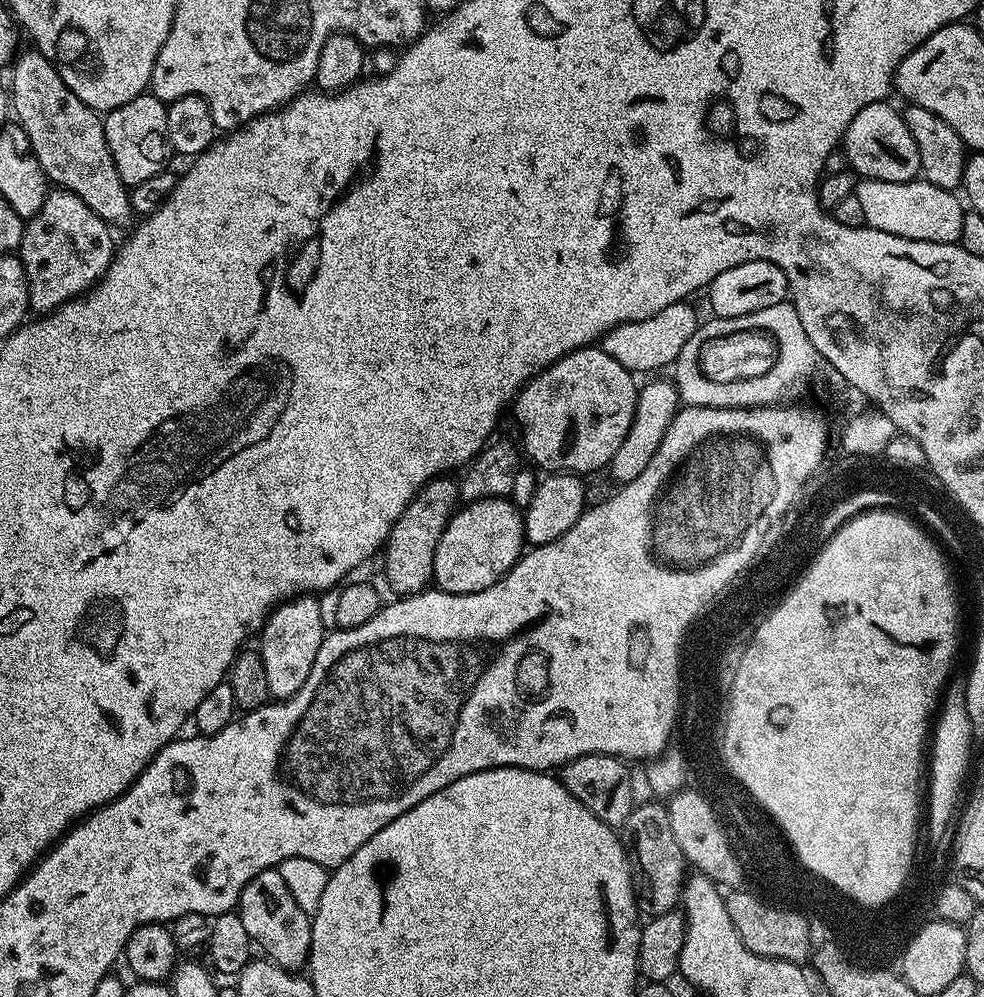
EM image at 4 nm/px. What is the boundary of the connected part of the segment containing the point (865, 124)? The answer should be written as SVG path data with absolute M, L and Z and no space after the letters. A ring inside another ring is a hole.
M891 103L871 104L858 114L854 114L854 122L850 122L844 131L842 149L848 158L848 168L857 177L882 182L906 183L921 175L918 158L918 142L914 142L914 134L906 130L906 122L899 111L891 108Z

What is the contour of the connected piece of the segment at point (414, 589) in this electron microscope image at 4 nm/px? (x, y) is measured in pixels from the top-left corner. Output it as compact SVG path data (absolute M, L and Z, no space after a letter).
M445 474L422 485L406 510L402 510L398 522L394 522L392 533L382 549L382 557L384 556L384 572L388 575L388 584L396 591L397 597L414 596L433 583L434 554L438 550L444 528L458 508L458 484L452 478Z

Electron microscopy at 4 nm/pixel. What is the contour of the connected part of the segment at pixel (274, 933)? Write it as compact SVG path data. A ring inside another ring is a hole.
M267 868L262 870L262 874L246 882L246 886L240 891L238 915L242 918L242 926L246 926L246 934L250 934L250 938L258 945L259 951L261 948L264 951L261 953L266 954L267 959L273 964L289 970L300 970L307 965L312 945L312 916L303 912L279 870Z

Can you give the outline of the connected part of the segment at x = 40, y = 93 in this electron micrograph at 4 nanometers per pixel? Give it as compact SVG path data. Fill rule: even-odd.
M23 52L10 65L10 108L15 123L20 124L22 130L26 130L26 138L30 138L38 166L42 166L56 188L78 194L78 198L82 198L82 202L86 202L86 206L90 206L90 210L110 226L131 225L134 213L130 188L122 182L118 166L114 166L101 113L86 106L86 102L82 102L66 82L62 82L62 74L58 74L56 67L41 52Z

